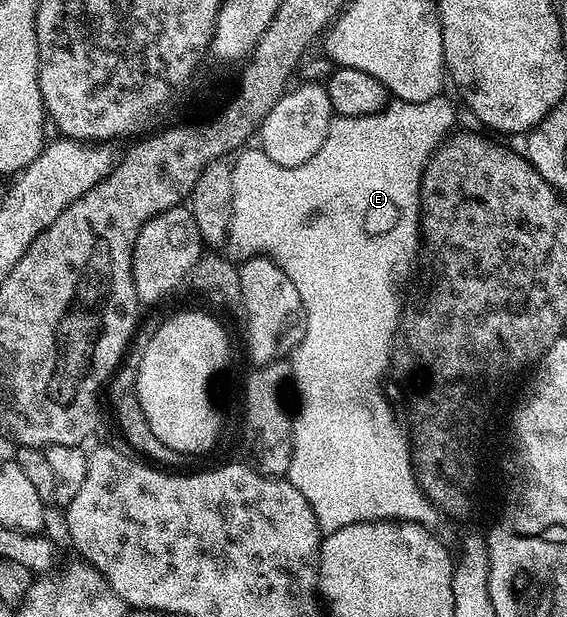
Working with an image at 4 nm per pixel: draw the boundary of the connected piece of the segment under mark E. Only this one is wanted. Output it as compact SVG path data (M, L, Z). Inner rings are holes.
M437 96L425 102L396 100L385 106L378 114L363 114L353 118L333 117L330 128L326 132L326 140L322 140L322 148L318 148L318 152L314 152L314 156L310 156L306 164L279 166L274 160L265 158L263 150L259 148L241 149L238 157L244 162L231 163L232 211L228 225L227 253L236 260L261 256L272 258L278 264L278 268L282 268L282 272L290 276L294 288L298 288L298 296L302 296L304 337L301 338L290 358L294 386L296 382L296 390L300 393L300 407L294 410L292 420L292 455L286 478L294 484L294 488L298 488L298 492L302 492L302 496L306 496L321 531L324 532L346 528L346 524L385 520L417 522L420 526L435 527L437 507L433 506L430 499L424 497L418 480L414 478L412 471L408 470L407 450L404 448L403 438L400 438L399 431L396 430L396 426L393 426L391 415L384 404L387 396L380 394L377 382L382 381L379 376L380 372L388 369L394 358L393 344L389 341L389 334L392 334L392 327L396 321L396 285L408 270L415 249L416 184L422 180L432 153L440 147L440 143L449 134L453 133L455 126L452 125L455 122L456 110L444 99L444 96Z

